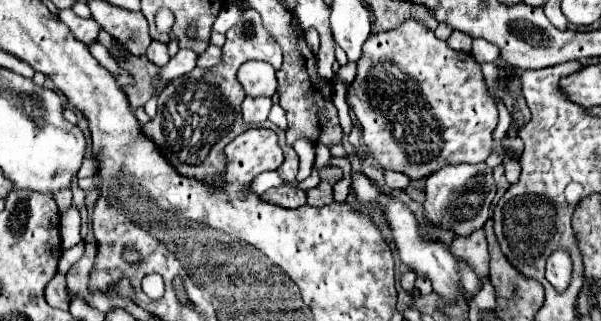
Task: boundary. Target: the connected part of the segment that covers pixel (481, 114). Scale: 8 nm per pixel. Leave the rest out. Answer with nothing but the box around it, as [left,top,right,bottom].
[346,20,498,180]

